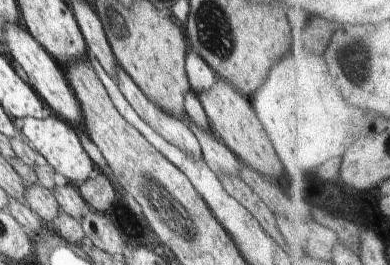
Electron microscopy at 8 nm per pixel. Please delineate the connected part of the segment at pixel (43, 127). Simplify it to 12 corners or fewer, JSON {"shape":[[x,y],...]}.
{"shape":[[53,114],[20,136],[73,184],[97,170],[76,131]]}

